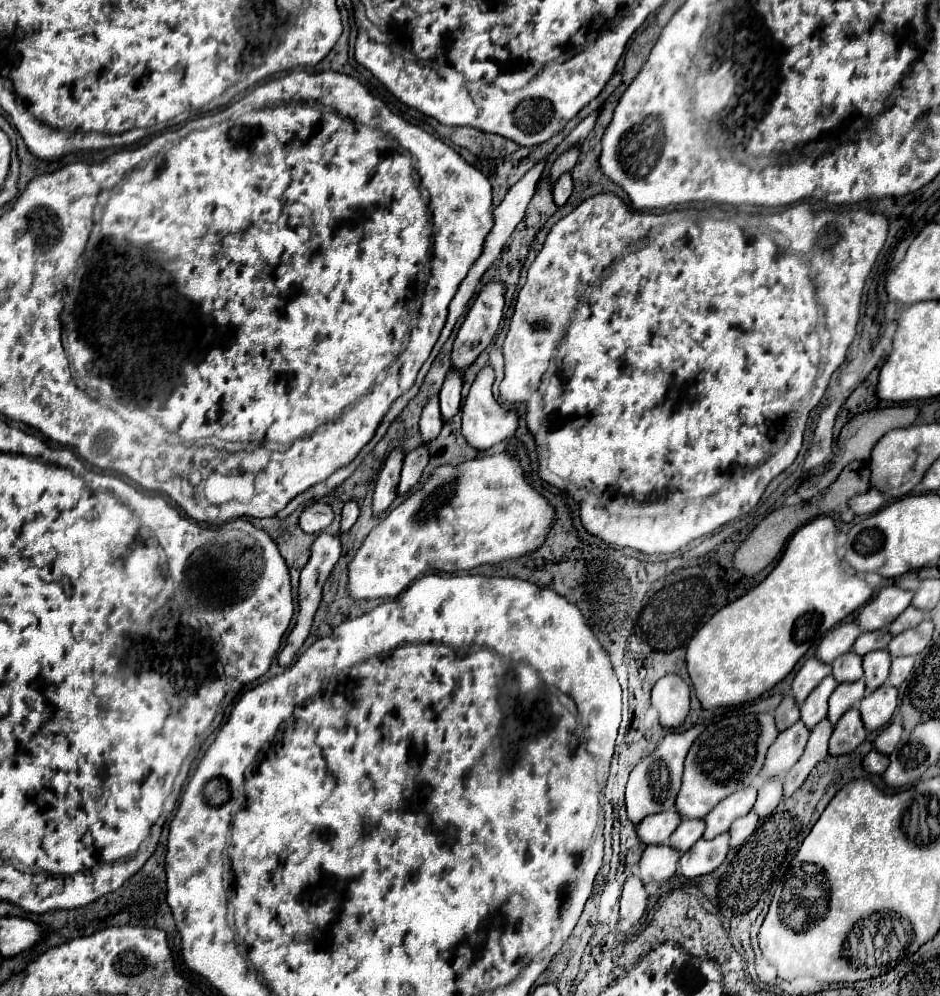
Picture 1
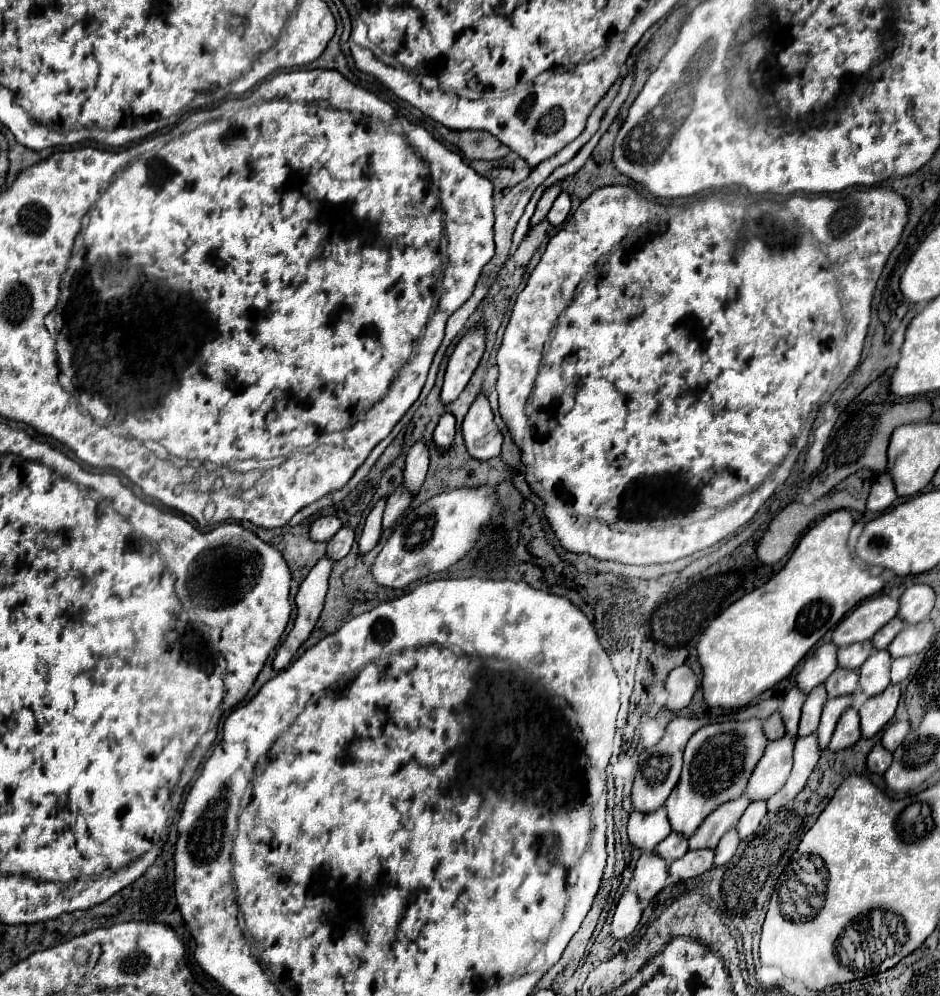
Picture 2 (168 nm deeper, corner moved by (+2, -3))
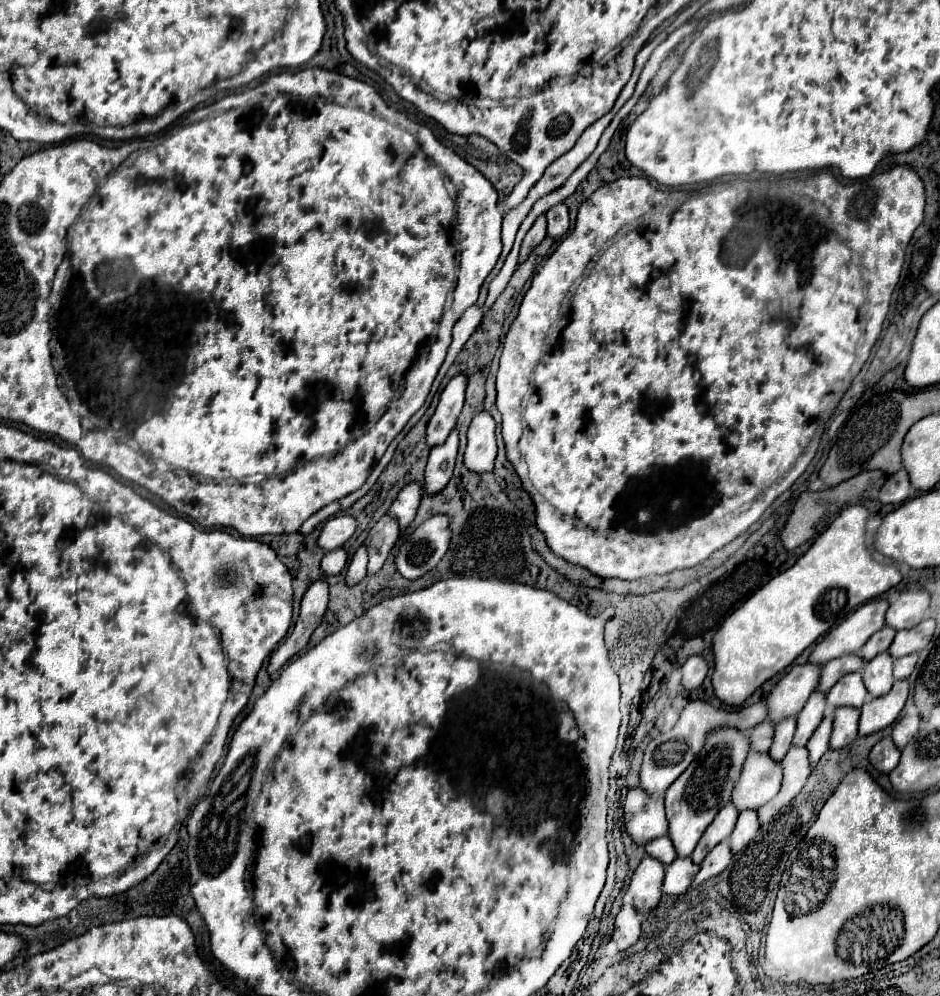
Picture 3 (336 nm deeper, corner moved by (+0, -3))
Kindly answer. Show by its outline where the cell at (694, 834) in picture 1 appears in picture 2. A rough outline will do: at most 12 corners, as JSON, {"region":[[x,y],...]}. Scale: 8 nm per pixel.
{"region":[[671,832],[657,852],[673,862],[687,852],[687,838]]}

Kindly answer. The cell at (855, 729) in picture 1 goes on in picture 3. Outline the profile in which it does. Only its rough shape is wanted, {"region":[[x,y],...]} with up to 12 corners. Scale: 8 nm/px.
{"region":[[835,708],[831,750],[855,740],[859,708]]}

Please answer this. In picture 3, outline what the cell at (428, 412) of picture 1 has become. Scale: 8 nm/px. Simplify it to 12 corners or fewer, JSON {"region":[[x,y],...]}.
{"region":[[407,484],[387,514],[397,520],[401,532],[413,522],[421,484]]}

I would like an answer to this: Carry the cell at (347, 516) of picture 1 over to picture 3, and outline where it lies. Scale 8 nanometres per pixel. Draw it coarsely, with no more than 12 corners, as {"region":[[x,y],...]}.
{"region":[[331,550],[321,560],[321,570],[335,576],[347,564],[347,552]]}

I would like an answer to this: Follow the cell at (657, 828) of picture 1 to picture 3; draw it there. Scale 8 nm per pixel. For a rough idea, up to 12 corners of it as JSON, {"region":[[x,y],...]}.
{"region":[[629,788],[623,810],[633,842],[667,834],[663,794]]}

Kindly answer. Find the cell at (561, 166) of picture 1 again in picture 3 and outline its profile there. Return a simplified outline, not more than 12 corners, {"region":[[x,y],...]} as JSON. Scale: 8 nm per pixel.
{"region":[[537,218],[521,244],[519,264],[543,242],[547,220]]}

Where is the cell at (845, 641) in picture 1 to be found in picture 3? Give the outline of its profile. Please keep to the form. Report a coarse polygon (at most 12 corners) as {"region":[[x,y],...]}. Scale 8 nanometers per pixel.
{"region":[[797,664],[765,698],[771,724],[801,712],[819,682]]}

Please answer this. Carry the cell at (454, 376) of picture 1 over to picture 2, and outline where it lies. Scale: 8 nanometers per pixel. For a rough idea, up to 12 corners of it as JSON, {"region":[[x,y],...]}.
{"region":[[447,412],[439,418],[433,442],[441,450],[453,444],[455,416]]}

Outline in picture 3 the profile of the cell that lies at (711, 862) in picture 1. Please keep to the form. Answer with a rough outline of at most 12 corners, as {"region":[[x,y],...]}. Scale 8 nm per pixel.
{"region":[[691,858],[667,866],[663,892],[685,894],[697,872]]}

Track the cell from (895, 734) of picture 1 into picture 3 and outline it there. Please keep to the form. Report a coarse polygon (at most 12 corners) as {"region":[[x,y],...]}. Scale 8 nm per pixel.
{"region":[[901,716],[893,726],[899,750],[919,730],[919,716]]}

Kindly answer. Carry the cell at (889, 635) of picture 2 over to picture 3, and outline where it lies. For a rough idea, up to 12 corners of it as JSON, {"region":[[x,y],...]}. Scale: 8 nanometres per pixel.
{"region":[[889,626],[867,640],[861,648],[863,662],[887,652],[895,630]]}

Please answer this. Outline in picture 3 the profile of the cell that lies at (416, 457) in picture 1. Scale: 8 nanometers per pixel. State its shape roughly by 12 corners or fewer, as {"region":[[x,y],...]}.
{"region":[[387,514],[369,530],[369,574],[391,554],[399,526]]}

